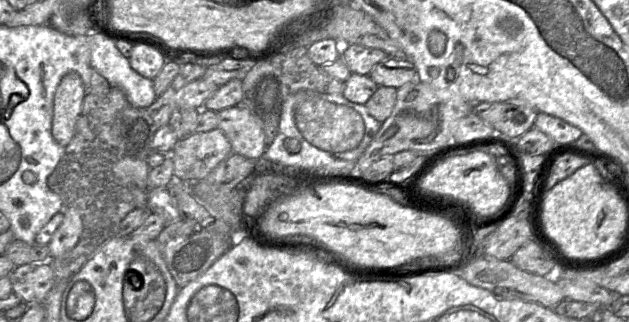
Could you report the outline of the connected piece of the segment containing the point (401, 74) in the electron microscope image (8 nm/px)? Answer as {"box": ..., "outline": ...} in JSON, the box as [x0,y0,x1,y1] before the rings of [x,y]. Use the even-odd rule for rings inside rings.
{"box":[369,57,417,88],"outline":[[[387,57],[372,69],[369,76],[378,86],[400,88],[415,81],[417,70],[409,60]]]}

